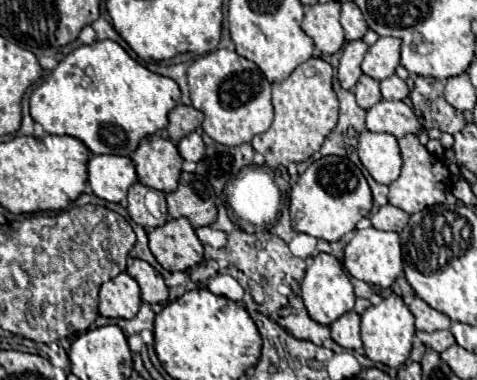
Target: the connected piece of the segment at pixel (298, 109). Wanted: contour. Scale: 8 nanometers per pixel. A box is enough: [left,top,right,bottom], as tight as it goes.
[252,58,338,166]

